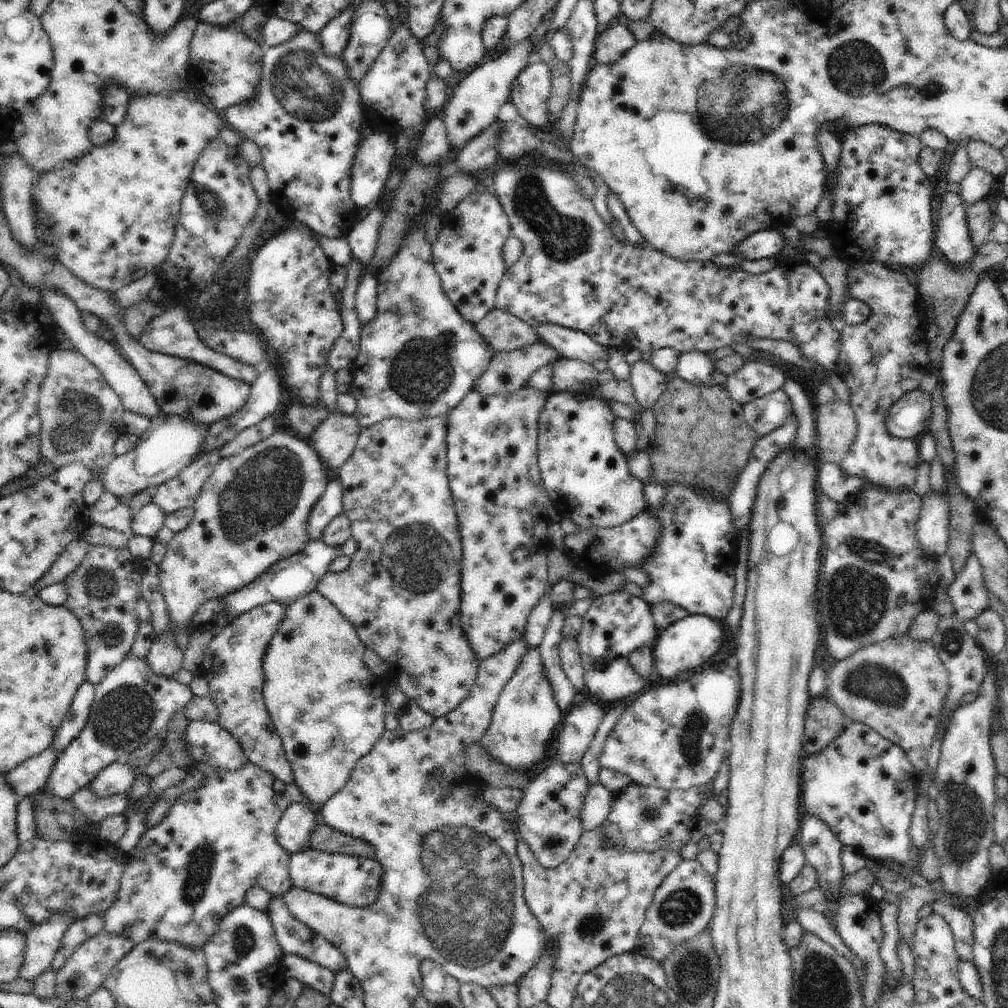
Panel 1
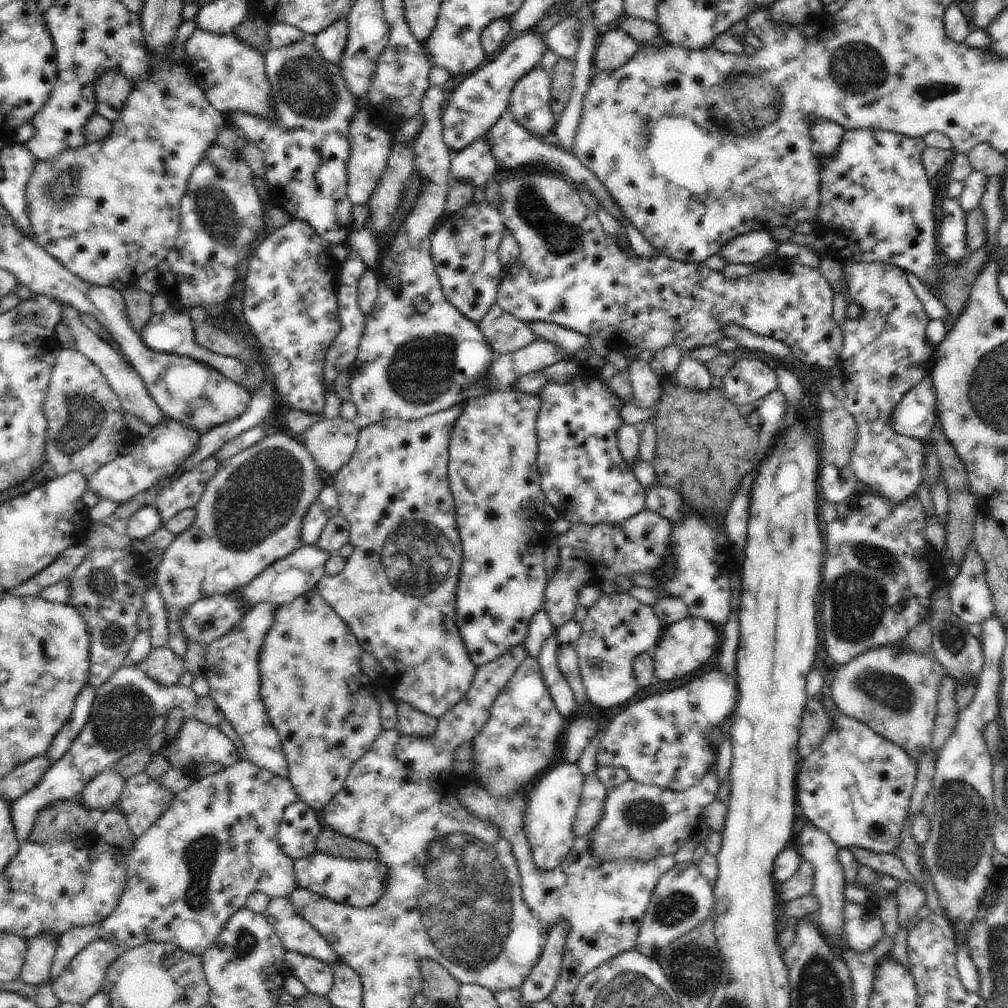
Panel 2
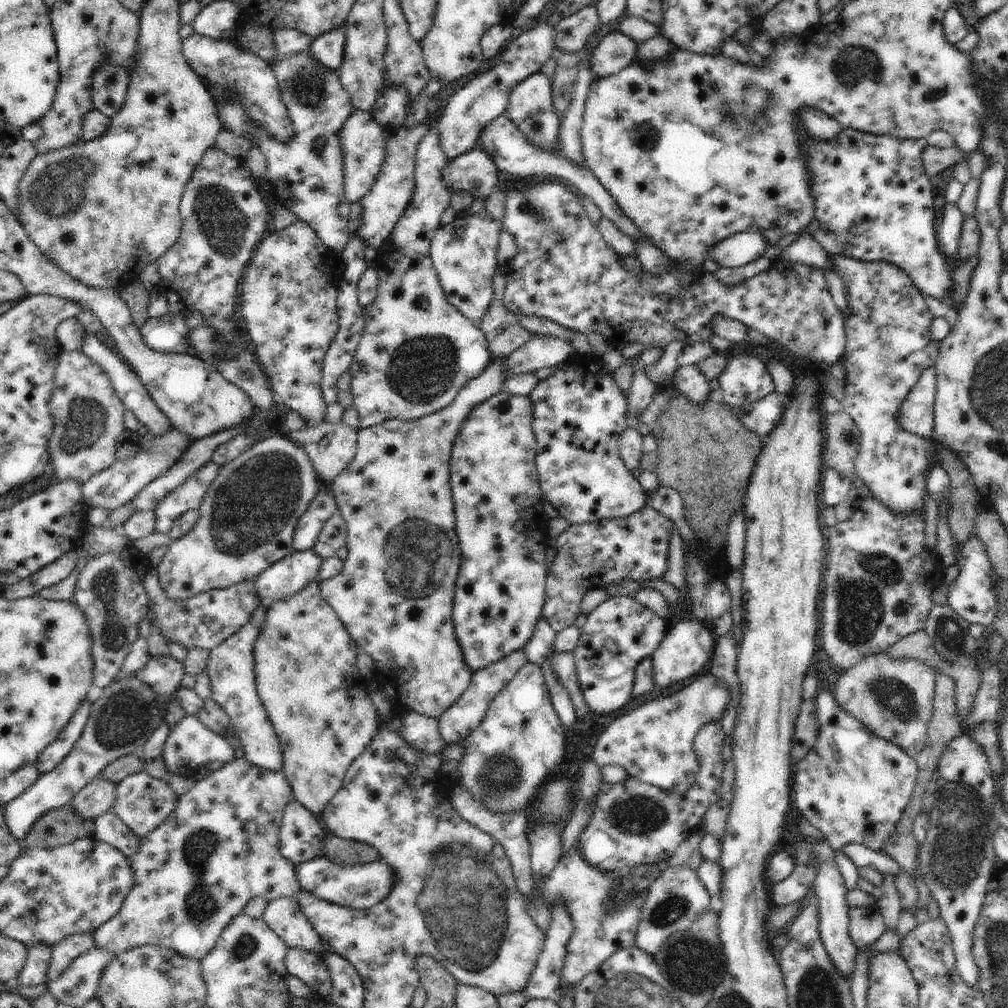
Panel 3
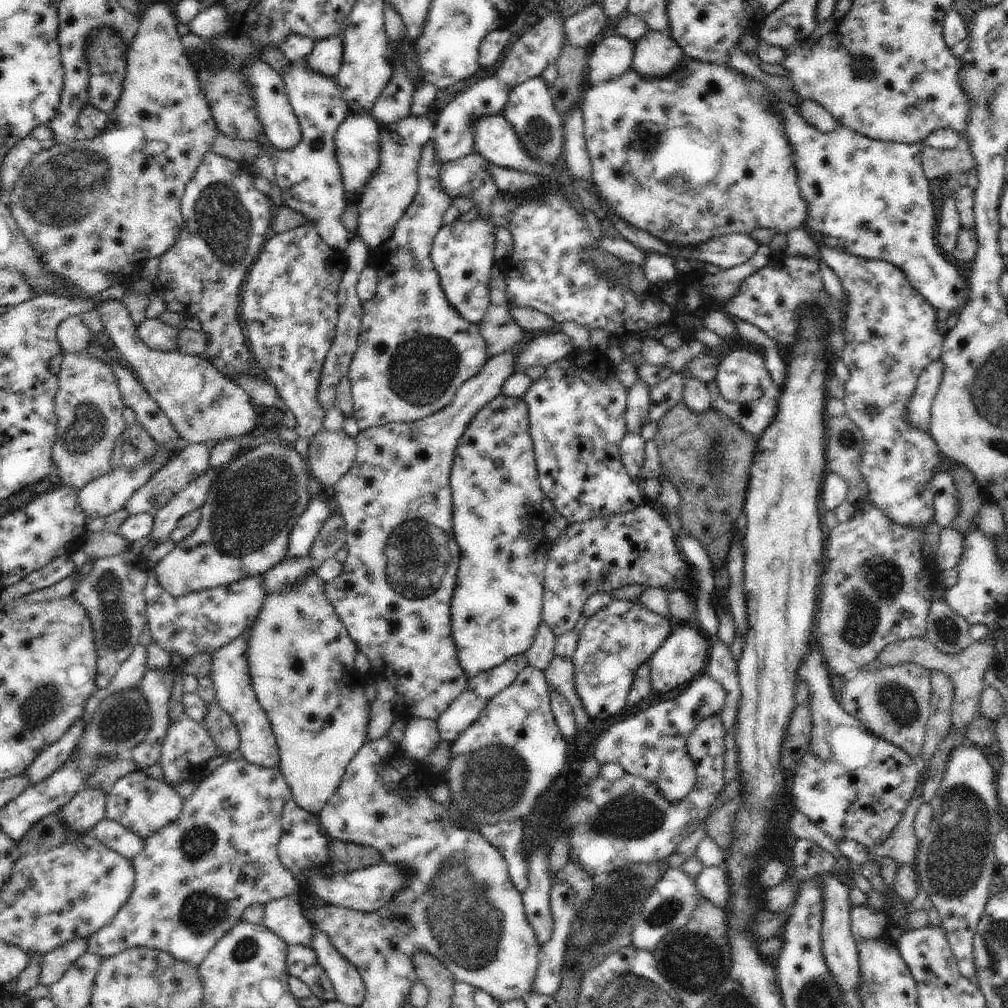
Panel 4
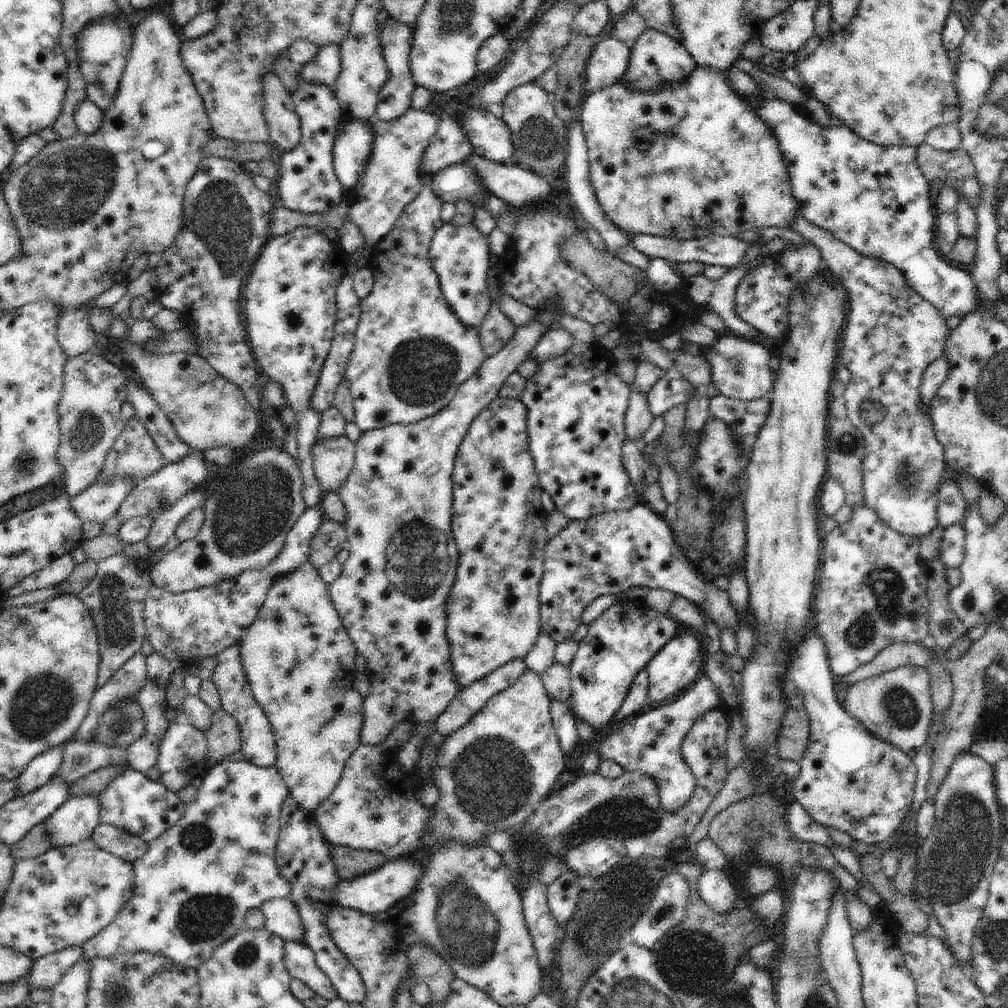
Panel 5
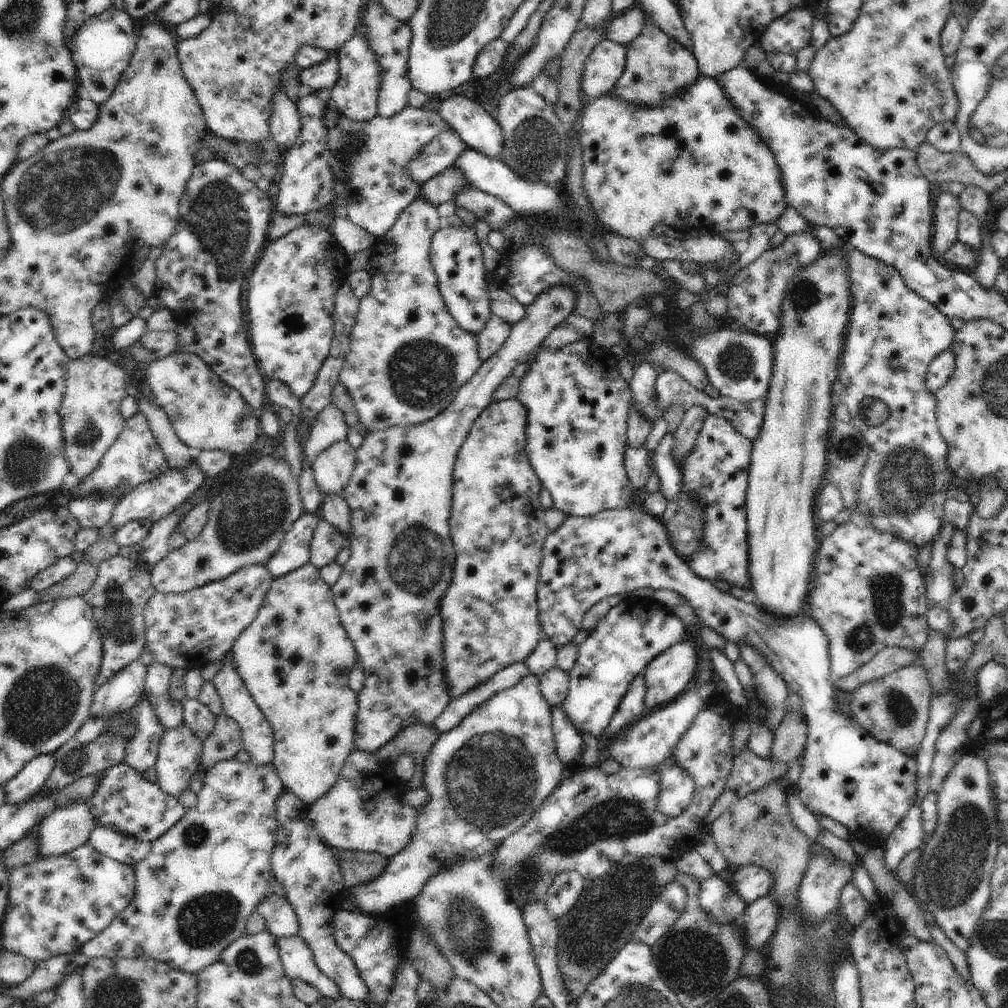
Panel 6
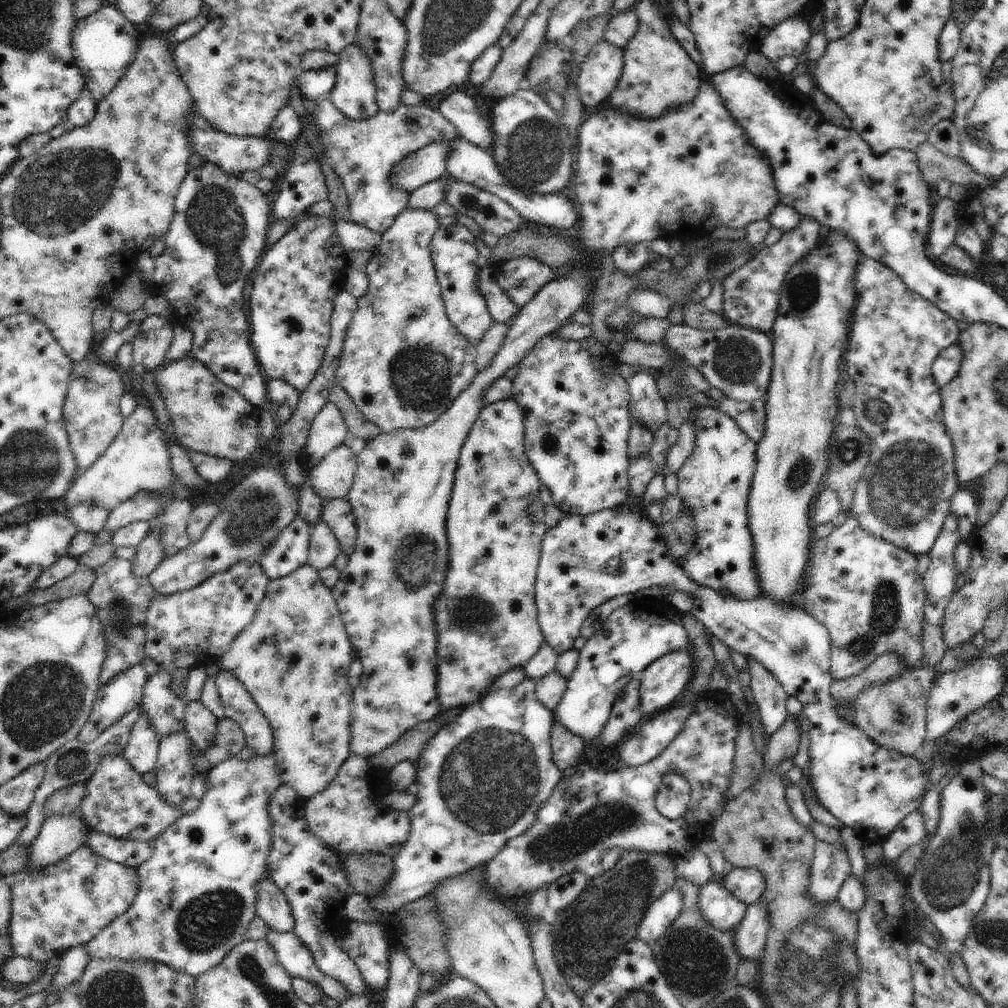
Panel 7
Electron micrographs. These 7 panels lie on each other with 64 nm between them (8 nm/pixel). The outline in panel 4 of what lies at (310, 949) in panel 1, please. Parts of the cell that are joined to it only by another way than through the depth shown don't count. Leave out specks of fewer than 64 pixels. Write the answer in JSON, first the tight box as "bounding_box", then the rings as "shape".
{"bounding_box":[262,895,313,946],"shape":[[[301,895],[275,899],[267,903],[262,924],[287,946],[311,946],[313,924],[305,918]]]}

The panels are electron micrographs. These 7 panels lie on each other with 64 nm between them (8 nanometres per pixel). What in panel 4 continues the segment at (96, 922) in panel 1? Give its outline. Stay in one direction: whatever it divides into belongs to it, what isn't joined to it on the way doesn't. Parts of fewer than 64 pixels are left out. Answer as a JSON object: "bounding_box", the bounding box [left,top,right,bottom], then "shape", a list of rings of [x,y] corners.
{"bounding_box":[39,939,88,986],"shape":[[[73,939],[43,956],[39,983],[52,986],[88,949],[88,939]]]}

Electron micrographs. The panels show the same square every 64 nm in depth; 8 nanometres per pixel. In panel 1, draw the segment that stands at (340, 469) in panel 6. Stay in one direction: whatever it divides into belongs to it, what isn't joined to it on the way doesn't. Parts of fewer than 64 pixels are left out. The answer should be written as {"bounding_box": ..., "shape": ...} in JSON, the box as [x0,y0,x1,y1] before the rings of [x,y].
{"bounding_box":[308,412,364,470],"shape":[[[336,412],[312,432],[308,444],[326,468],[338,470],[352,456],[358,437],[364,429],[354,414]]]}

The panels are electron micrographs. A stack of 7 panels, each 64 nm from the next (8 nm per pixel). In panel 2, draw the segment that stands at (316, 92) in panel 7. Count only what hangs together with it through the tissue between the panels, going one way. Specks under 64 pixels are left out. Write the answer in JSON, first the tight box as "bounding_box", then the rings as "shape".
{"bounding_box":[313,17,349,65],"shape":[[[346,17],[334,22],[329,28],[314,36],[313,46],[319,56],[331,64],[340,65],[348,41],[349,27]]]}

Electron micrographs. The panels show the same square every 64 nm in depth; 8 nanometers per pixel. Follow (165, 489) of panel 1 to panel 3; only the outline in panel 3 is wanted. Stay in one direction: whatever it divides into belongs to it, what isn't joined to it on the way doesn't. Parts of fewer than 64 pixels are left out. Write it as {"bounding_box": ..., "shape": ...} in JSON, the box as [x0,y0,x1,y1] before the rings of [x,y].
{"bounding_box":[155,460,219,533],"shape":[[[210,460],[182,485],[173,489],[155,509],[157,517],[155,532],[169,533],[174,522],[188,510],[198,509],[206,492],[219,472],[219,466]]]}

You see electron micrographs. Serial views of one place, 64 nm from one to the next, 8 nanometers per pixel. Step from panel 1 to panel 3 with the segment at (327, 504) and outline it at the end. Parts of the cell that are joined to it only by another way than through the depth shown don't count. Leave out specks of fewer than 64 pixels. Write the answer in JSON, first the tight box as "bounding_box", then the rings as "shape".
{"bounding_box":[293,492,338,552],"shape":[[[318,492],[305,514],[298,520],[293,537],[293,552],[312,549],[324,524],[337,512],[338,506],[332,494]]]}

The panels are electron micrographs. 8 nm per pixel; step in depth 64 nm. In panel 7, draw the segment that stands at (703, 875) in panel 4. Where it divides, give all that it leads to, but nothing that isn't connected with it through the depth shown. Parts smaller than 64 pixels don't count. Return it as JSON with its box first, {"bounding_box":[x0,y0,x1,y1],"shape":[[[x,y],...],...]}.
{"bounding_box":[698,882,748,932],"shape":[[[708,882],[699,894],[698,906],[706,922],[722,932],[733,931],[744,920],[748,906],[738,902],[720,882]]]}

